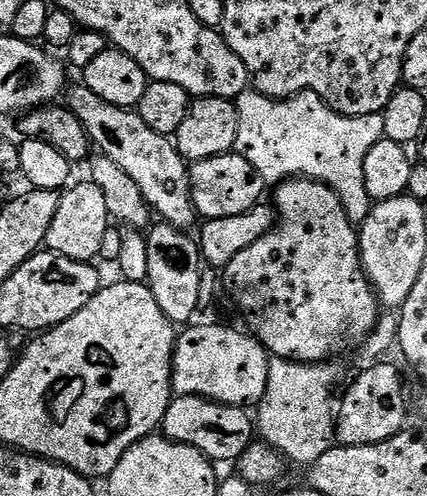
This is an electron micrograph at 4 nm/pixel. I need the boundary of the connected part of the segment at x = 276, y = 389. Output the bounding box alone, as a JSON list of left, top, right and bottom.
[254,357,336,468]

